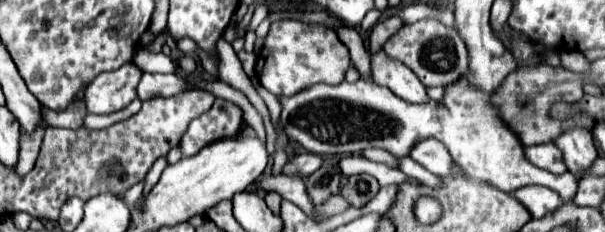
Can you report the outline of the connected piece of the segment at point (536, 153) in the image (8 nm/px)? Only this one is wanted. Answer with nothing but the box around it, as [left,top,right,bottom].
[526,143,566,173]

